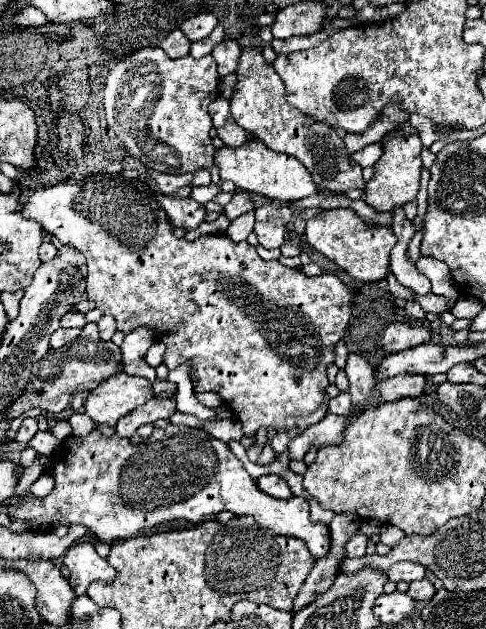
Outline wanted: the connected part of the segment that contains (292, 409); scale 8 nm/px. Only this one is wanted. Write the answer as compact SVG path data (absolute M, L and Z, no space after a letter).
M127 167L127 169L119 169L117 173L97 173L95 177L87 177L87 181L83 183L67 183L61 185L63 191L59 191L59 207L55 207L55 211L23 211L25 217L33 217L43 231L47 231L49 235L55 235L61 243L65 245L73 245L75 249L79 249L85 257L87 257L87 267L89 267L89 275L87 275L87 297L91 301L97 303L97 309L101 309L105 315L113 315L117 319L117 329L123 333L131 333L137 327L149 327L157 333L159 341L165 343L167 351L163 357L163 363L169 369L175 369L183 363L189 363L189 377L193 381L193 391L203 393L203 391L213 391L217 393L225 405L229 407L229 411L233 411L233 415L241 421L243 429L247 431L247 435L257 435L259 429L267 429L267 427L277 427L277 431L285 431L285 427L299 427L299 429L307 429L315 423L319 423L325 415L327 415L327 367L333 365L335 361L335 345L337 341L343 337L345 327L351 319L351 291L347 285L341 283L341 279L333 273L323 273L319 277L307 277L303 271L299 269L291 269L281 265L279 261L263 261L257 255L257 249L251 247L247 241L241 243L233 243L225 233L219 235L201 235L195 241L185 241L185 239L177 239L173 235L173 227L165 217L165 211L159 207L159 203L155 201L155 183L147 173L141 173L139 167Z

